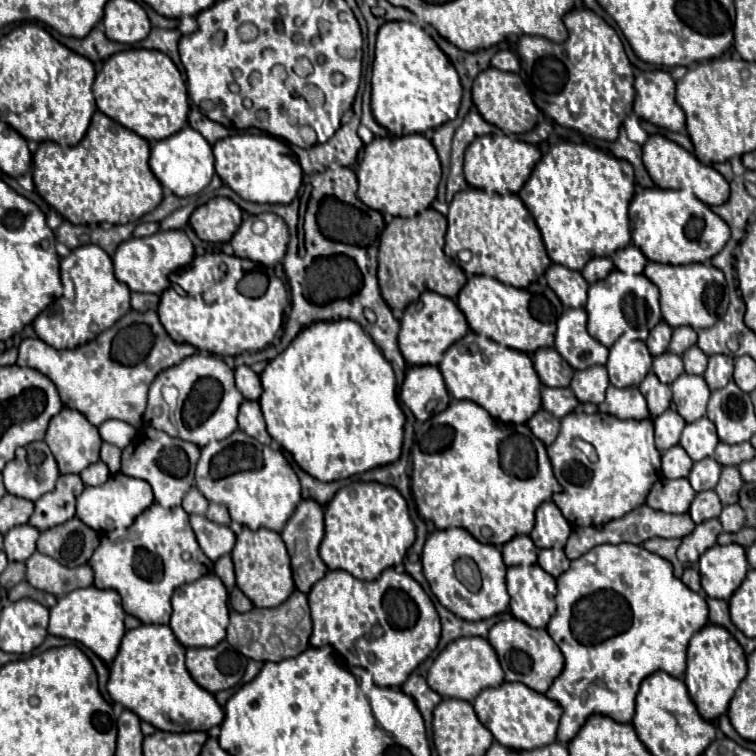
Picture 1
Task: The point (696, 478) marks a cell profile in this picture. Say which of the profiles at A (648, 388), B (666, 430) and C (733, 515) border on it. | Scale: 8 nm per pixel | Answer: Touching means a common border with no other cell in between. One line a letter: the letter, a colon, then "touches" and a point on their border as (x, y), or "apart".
A: apart
B: apart
C: apart

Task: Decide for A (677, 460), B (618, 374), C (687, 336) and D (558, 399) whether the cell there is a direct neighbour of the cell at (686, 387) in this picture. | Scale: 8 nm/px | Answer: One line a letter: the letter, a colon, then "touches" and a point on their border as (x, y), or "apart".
A: apart
B: apart
C: apart
D: apart

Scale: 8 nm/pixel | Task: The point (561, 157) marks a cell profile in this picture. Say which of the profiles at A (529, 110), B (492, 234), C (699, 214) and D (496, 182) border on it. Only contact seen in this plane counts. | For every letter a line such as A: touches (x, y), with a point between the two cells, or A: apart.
A: apart
B: touches (536, 227)
C: touches (629, 217)
D: touches (529, 175)

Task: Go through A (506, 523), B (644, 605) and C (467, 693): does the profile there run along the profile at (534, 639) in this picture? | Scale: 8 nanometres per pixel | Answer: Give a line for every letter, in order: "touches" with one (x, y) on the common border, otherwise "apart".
A: apart
B: touches (562, 655)
C: touches (497, 658)

